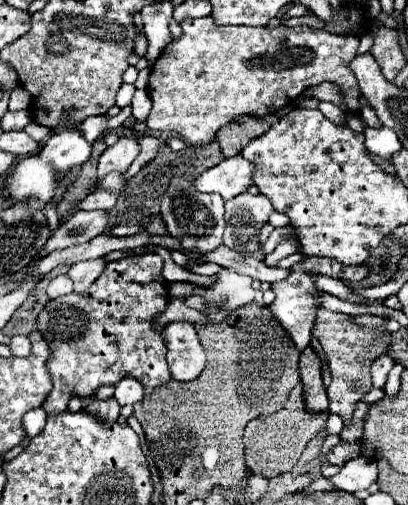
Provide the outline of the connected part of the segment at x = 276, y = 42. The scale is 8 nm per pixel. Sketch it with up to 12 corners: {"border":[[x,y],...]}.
{"border":[[184,20],[146,126],[210,144],[308,86],[360,90],[358,36]]}

